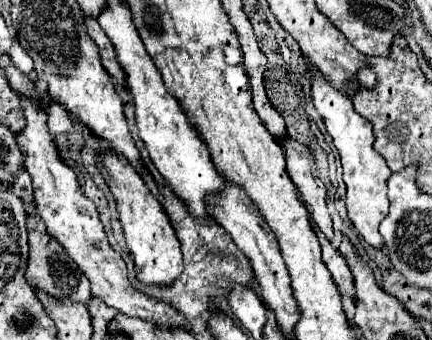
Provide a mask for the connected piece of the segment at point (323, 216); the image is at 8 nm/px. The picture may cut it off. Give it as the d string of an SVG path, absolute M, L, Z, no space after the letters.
M283 137L283 141L277 141L277 143L281 145L281 149L285 153L287 173L291 177L291 181L295 183L303 203L307 205L313 221L319 225L319 229L331 241L333 239L333 225L331 225L331 217L329 217L329 211L325 205L327 189L315 173L315 163L313 163L311 151L291 137Z

